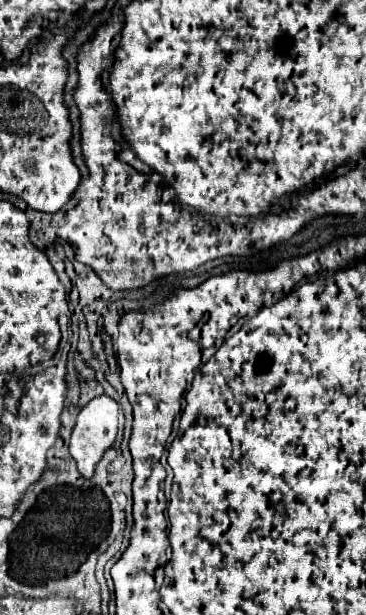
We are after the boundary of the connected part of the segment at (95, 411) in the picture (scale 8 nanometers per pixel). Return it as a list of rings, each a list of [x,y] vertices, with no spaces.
[[[101,395],[101,397],[95,397],[93,401],[89,401],[79,417],[77,417],[77,425],[73,429],[73,435],[71,435],[71,445],[69,445],[69,451],[73,455],[73,459],[77,461],[77,467],[79,467],[79,473],[85,477],[85,479],[91,479],[93,473],[95,473],[95,465],[101,461],[103,453],[107,449],[113,447],[115,443],[115,437],[117,437],[117,429],[119,429],[119,403],[107,395]]]

